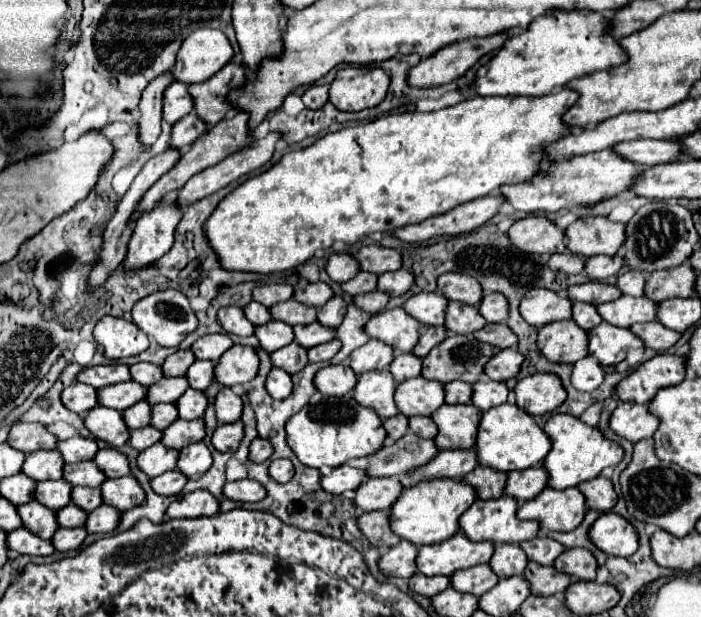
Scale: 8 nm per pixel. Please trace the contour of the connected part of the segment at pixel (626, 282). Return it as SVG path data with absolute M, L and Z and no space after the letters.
M629 269L627 273L623 273L619 279L617 279L617 287L625 293L625 295L633 295L633 297L639 297L643 295L643 285L645 285L647 277L635 269Z

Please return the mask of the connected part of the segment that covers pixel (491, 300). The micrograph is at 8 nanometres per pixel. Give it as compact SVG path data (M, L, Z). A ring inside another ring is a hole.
M487 293L479 305L479 313L489 323L505 323L507 321L507 297L503 297L503 293Z

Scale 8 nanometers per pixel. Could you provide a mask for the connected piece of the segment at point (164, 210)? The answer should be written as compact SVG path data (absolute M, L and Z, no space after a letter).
M175 201L159 203L151 213L145 213L131 235L129 251L123 261L125 271L139 271L163 257L173 245L173 233L181 215Z

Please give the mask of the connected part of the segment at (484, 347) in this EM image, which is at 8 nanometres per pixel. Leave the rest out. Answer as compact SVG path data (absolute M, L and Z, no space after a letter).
M449 335L427 357L423 357L423 377L449 383L455 379L475 383L483 375L495 347L475 341L473 335Z

